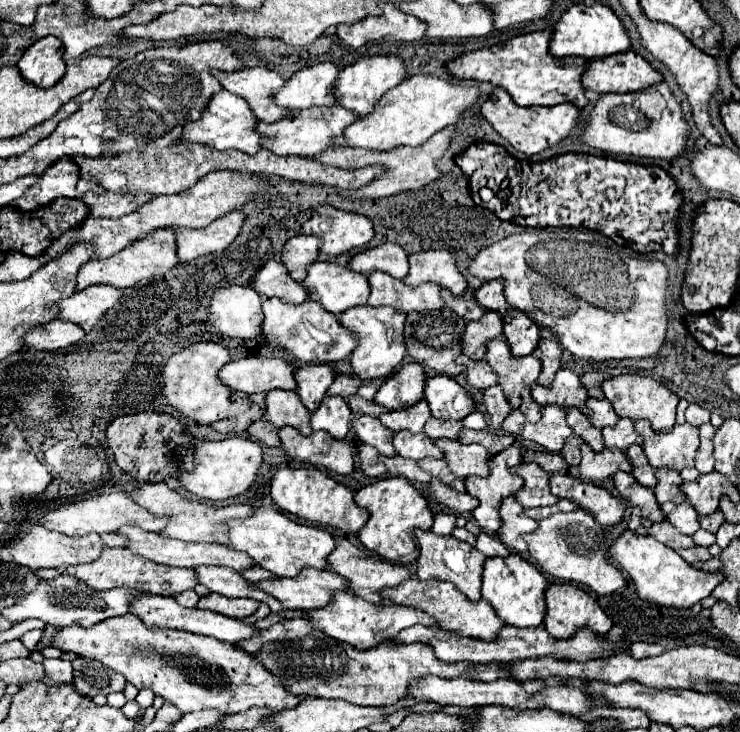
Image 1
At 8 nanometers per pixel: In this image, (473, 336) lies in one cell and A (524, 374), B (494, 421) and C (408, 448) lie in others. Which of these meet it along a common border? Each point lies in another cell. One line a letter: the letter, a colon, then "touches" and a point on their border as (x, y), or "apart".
A: touches (487, 343)
B: apart
C: apart

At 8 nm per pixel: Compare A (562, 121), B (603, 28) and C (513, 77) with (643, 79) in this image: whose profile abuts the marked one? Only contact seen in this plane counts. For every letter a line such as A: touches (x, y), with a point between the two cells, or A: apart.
A: apart
B: touches (609, 55)
C: touches (581, 75)

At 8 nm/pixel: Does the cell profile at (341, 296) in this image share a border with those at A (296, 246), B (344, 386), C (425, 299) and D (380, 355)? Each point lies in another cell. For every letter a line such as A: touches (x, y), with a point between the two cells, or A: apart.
A: touches (306, 270)
B: apart
C: touches (369, 290)
D: touches (350, 308)

